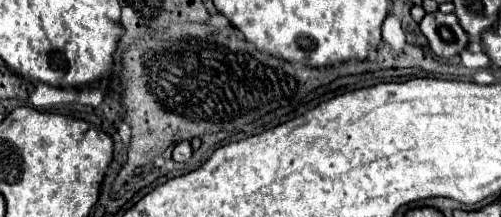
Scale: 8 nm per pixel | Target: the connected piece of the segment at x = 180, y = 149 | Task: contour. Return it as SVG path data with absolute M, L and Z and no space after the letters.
M180 142L180 144L176 144L176 148L174 148L174 152L172 152L172 158L174 158L176 162L186 162L190 156L192 156L192 146L190 146L190 142Z

